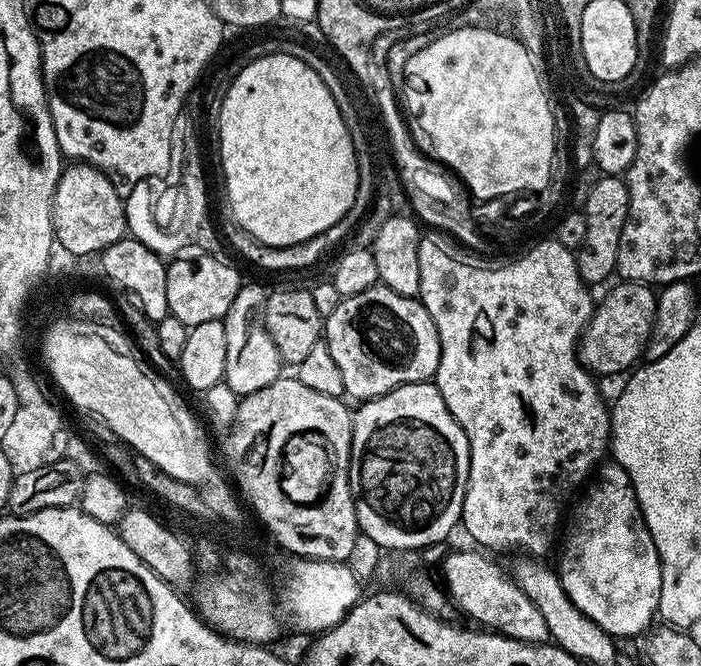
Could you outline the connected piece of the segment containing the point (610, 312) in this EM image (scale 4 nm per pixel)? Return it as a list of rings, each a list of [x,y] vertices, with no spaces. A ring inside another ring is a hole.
[[[616,282],[612,286],[601,300],[599,297],[598,303],[593,307],[592,317],[588,319],[588,325],[580,335],[578,345],[581,364],[597,377],[616,376],[624,371],[627,373],[637,363],[635,360],[639,361],[643,357],[650,330],[654,326],[657,293],[649,285]]]

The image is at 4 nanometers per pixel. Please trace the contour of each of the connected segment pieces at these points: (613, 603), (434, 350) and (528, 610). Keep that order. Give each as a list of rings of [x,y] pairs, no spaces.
[[[604,462],[595,476],[592,489],[581,498],[572,516],[564,549],[560,552],[558,575],[570,602],[586,618],[602,626],[609,636],[644,634],[649,631],[651,620],[657,619],[660,607],[660,555],[644,521],[630,474],[620,464]]]
[[[379,282],[370,290],[362,290],[362,294],[343,297],[334,314],[323,321],[322,336],[334,362],[338,362],[338,370],[342,370],[345,393],[349,397],[357,396],[360,402],[385,396],[403,384],[431,381],[438,370],[440,339],[426,306],[417,297],[403,296]]]
[[[483,551],[476,552],[452,552],[444,560],[444,576],[442,575],[442,583],[455,607],[460,608],[472,620],[477,620],[477,625],[483,626],[485,629],[493,632],[499,632],[502,636],[509,636],[521,642],[530,642],[531,644],[543,644],[549,639],[550,633],[546,626],[546,618],[542,618],[542,610],[538,610],[538,606],[534,606],[534,602],[530,602],[530,598],[526,598],[526,594],[516,585],[516,581],[509,578],[500,568],[496,568],[492,572],[492,576],[488,573],[488,560]]]

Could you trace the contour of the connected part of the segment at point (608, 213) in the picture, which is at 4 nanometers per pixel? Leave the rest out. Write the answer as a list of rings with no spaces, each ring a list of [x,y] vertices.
[[[601,175],[598,182],[594,182],[594,190],[582,205],[586,218],[586,242],[576,252],[578,274],[589,286],[600,284],[603,280],[611,281],[616,272],[618,262],[618,238],[622,238],[622,226],[628,217],[630,194],[627,183],[620,176]]]

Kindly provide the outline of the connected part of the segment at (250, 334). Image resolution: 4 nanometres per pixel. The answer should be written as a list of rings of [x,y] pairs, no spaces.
[[[245,283],[223,318],[226,330],[226,370],[223,383],[228,384],[237,397],[254,394],[254,390],[262,390],[262,386],[270,386],[270,382],[281,379],[282,376],[278,346],[274,346],[274,338],[270,338],[266,330],[268,297],[269,293],[263,292],[258,285]]]

